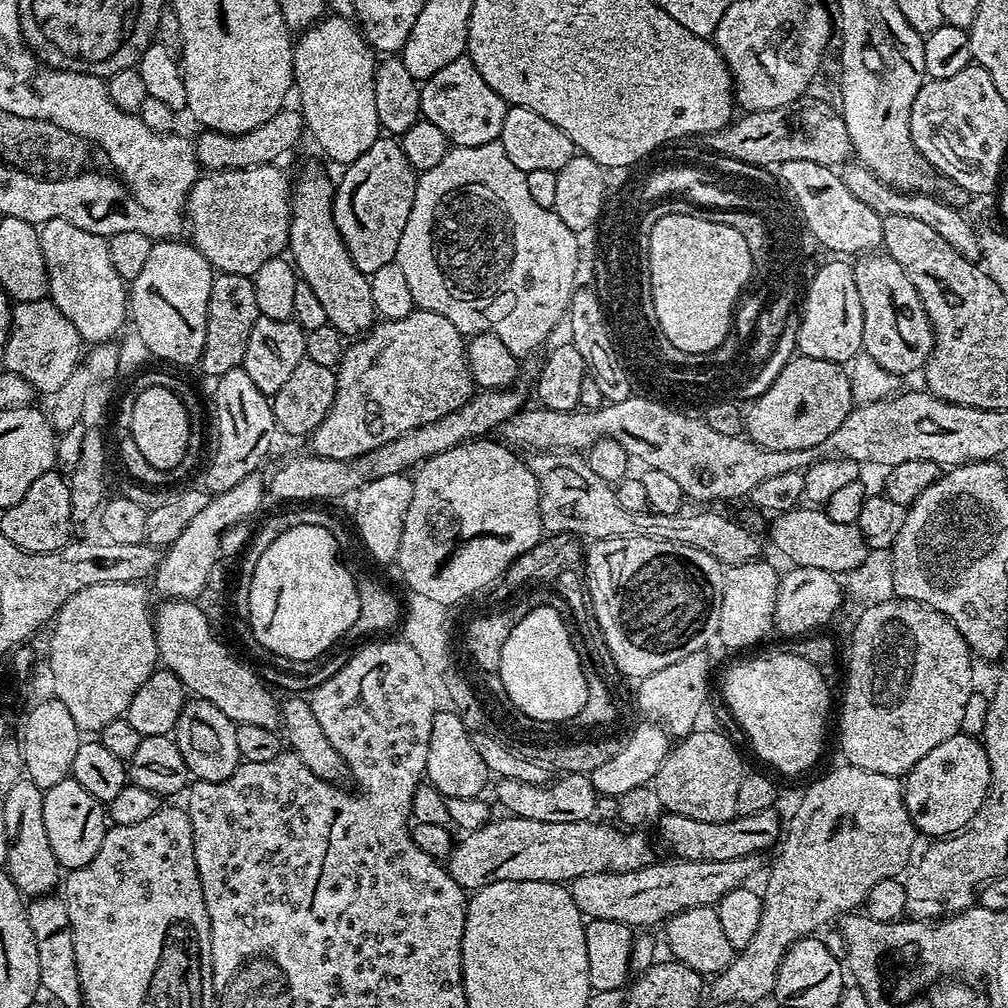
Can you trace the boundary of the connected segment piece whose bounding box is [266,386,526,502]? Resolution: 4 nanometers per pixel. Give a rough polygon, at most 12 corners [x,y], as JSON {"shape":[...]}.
{"shape":[[477,391],[457,412],[353,460],[286,461],[271,499],[336,500],[503,429],[526,400]]}

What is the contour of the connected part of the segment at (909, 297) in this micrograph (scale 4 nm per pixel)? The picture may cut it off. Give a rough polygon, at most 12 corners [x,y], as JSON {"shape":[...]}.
{"shape":[[887,254],[852,264],[862,352],[896,378],[934,337],[914,282]]}

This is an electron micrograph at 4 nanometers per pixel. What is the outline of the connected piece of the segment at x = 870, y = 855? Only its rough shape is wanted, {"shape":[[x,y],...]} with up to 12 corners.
{"shape":[[847,762],[787,821],[724,1004],[776,990],[794,942],[899,877],[901,777]]}

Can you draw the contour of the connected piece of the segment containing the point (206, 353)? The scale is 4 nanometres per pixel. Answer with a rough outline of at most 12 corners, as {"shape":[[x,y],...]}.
{"shape":[[213,275],[199,371],[241,367],[259,316],[250,276]]}

